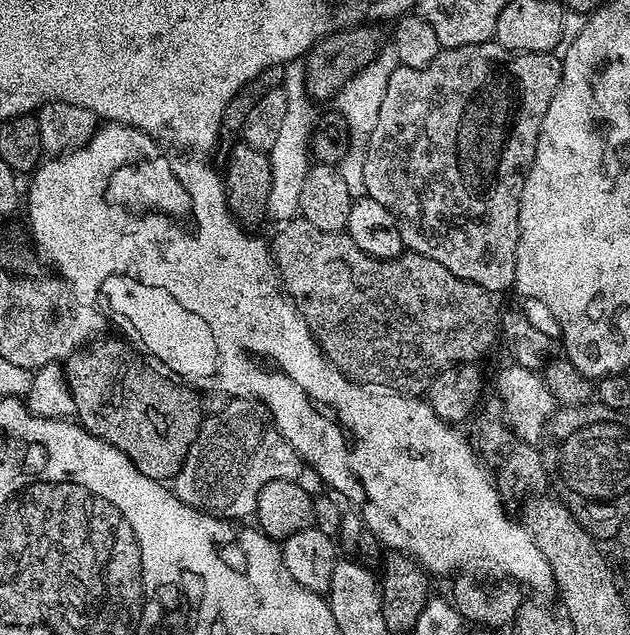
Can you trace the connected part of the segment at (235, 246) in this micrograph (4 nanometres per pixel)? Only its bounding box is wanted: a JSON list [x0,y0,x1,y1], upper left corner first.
[24,123,555,592]

